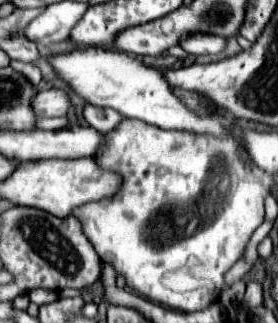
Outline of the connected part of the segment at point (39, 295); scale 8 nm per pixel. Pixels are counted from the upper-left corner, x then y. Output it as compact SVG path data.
M38 288L38 290L30 292L30 300L38 306L44 306L44 304L50 304L50 302L58 300L58 294L50 292L50 290L44 290L44 288Z

